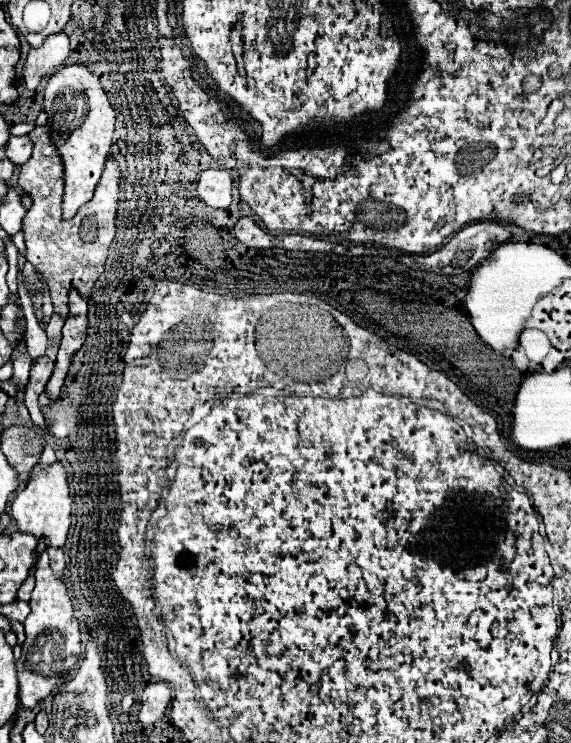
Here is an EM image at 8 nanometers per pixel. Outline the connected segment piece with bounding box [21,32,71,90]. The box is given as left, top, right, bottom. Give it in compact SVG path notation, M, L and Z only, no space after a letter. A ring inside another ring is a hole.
M65 32L53 34L45 40L45 44L41 48L35 48L29 52L25 66L23 66L23 74L21 80L25 84L27 90L37 90L39 84L55 74L59 68L65 66L65 60L69 58L69 38Z

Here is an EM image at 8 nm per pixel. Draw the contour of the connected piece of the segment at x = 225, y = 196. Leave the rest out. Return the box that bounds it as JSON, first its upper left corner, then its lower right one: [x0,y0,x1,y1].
[197,170,231,208]

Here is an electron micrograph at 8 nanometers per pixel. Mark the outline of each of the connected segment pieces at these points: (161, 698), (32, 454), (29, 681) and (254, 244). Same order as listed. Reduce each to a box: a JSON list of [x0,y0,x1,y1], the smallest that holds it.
[[139,682,171,724],[1,426,43,474],[15,552,81,708],[235,216,275,249]]

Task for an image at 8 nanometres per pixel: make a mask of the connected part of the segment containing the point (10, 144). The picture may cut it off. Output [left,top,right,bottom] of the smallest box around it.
[5,136,33,166]

